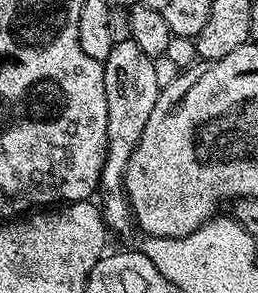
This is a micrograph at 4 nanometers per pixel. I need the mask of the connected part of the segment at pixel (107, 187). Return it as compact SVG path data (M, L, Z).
M132 40L112 46L110 55L103 61L104 86L106 87L106 159L102 163L102 175L98 186L98 204L104 215L104 224L113 234L133 232L134 218L128 196L124 194L126 163L146 131L146 123L158 103L162 83L154 72L156 62L138 43Z

